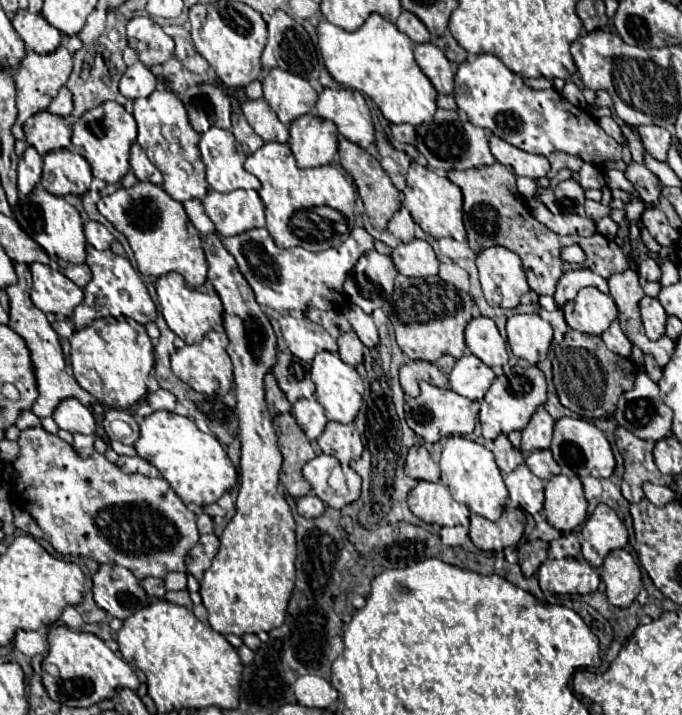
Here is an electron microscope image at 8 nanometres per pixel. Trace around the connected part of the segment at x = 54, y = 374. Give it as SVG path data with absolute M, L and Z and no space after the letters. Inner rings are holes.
M15 263L15 271L17 271L17 277L19 281L11 287L7 287L7 295L9 295L9 301L11 301L11 317L9 317L9 327L19 335L23 337L29 353L31 353L31 363L33 363L33 373L35 373L35 379L37 379L37 391L39 391L39 397L37 401L33 403L31 411L37 415L37 417L51 417L55 407L63 401L63 399L69 399L69 397L75 397L77 401L81 401L83 405L91 407L93 405L93 397L81 389L75 381L73 375L69 375L65 371L65 357L61 353L61 345L59 345L59 337L57 333L53 331L53 327L49 325L45 313L41 309L37 309L29 297L29 291L31 291L31 271L27 265L17 265Z

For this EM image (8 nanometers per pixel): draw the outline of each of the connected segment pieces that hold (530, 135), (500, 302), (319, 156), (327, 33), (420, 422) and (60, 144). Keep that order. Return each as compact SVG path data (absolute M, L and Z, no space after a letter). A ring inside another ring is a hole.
M477 55L475 59L469 59L469 61L463 61L457 69L457 75L455 75L455 103L459 109L463 109L469 117L469 121L475 125L475 127L481 127L481 129L489 129L493 135L501 137L503 141L527 151L527 153L537 153L537 155L545 155L549 157L551 153L555 151L563 151L563 153L571 153L571 155L579 155L583 161L589 161L589 163L595 163L595 165L601 165L603 161L617 161L621 159L621 145L609 137L597 123L595 119L585 113L583 109L571 105L559 91L555 89L545 89L545 91L533 91L529 89L523 79L509 71L499 57L495 55Z
M485 249L477 255L477 269L479 269L479 279L483 287L483 295L491 307L505 307L505 309L515 309L525 293L529 293L527 277L523 273L521 259L509 251L509 249Z
M301 115L289 127L287 145L299 169L329 165L337 155L337 127L319 115Z
M371 13L357 31L345 31L345 29L329 23L327 19L321 19L317 23L317 39L319 39L319 49L321 49L323 63L329 71L329 75L343 87L361 91L363 95L371 97L371 101L381 109L383 117L389 123L423 125L423 123L433 121L433 115L437 109L437 105L435 105L437 91L433 89L431 81L423 75L423 71L419 69L419 65L413 59L413 41L405 33L401 33L391 21L383 19L379 13Z
M421 383L419 397L405 397L405 421L427 443L437 443L441 437L449 437L449 435L473 433L477 415L479 415L479 403L473 403L451 389L441 389L431 383Z
M39 111L27 119L23 129L27 143L33 145L41 155L71 145L71 125L67 125L65 117L61 115Z

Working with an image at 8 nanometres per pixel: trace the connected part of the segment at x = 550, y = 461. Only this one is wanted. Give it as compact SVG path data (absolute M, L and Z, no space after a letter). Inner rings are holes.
M549 449L531 453L531 455L527 457L525 465L527 465L539 479L543 479L543 481L549 481L553 475L557 475L557 473L561 471L559 465L555 463L555 459L553 459L553 455L551 455Z

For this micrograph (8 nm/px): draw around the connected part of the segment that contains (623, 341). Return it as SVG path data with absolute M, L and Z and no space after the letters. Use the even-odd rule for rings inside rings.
M613 321L611 327L601 335L601 339L605 341L605 345L607 345L613 353L617 353L617 355L621 355L621 357L629 357L629 355L631 355L633 345L631 345L631 341L623 335L623 331L621 331L621 327L619 327L619 321Z

